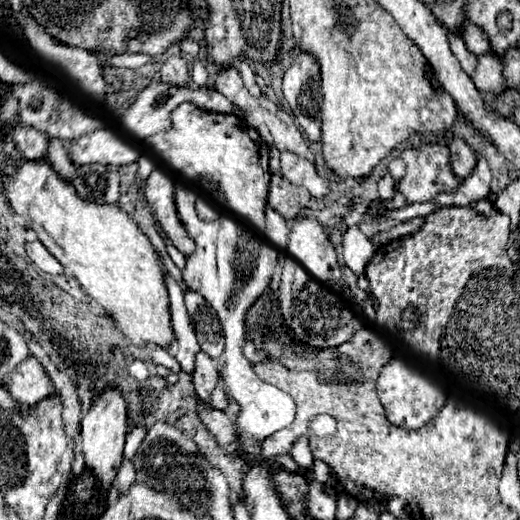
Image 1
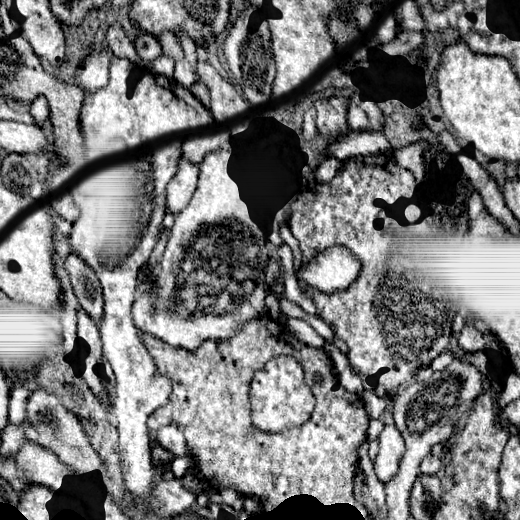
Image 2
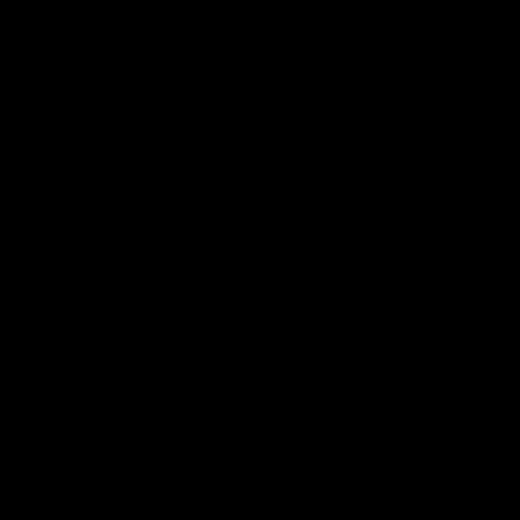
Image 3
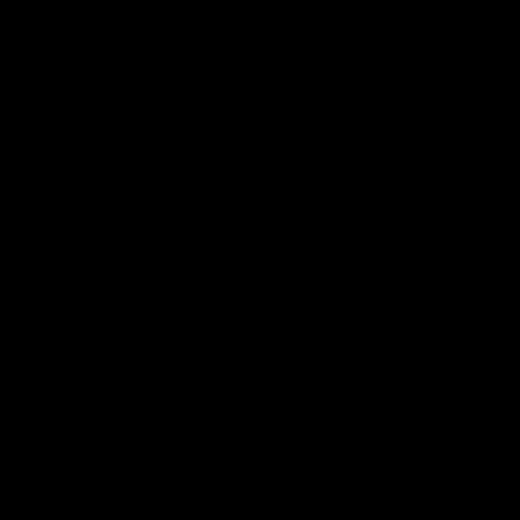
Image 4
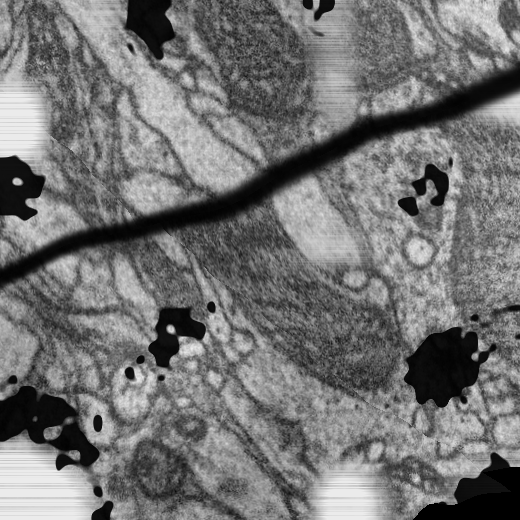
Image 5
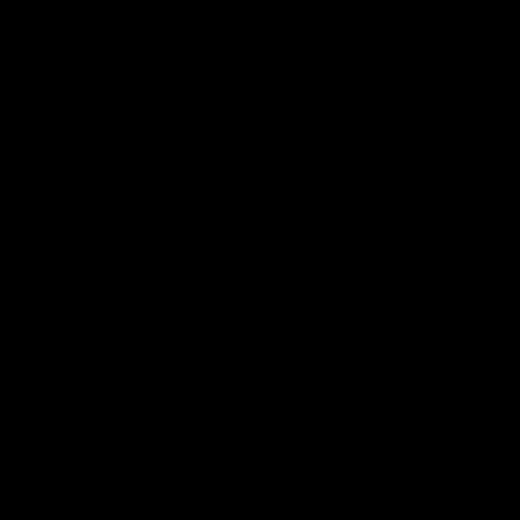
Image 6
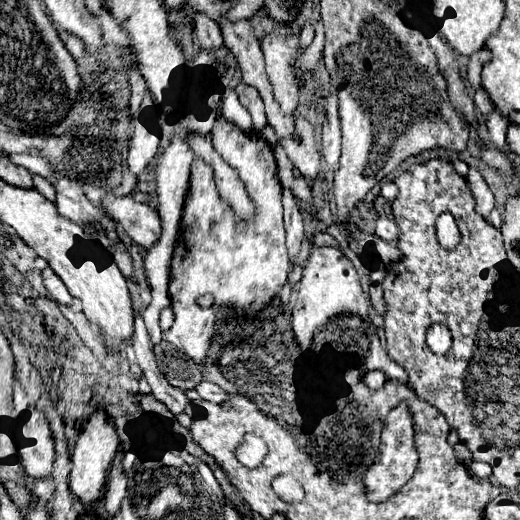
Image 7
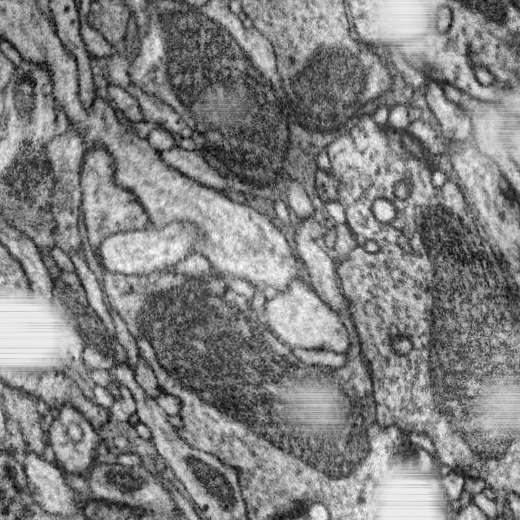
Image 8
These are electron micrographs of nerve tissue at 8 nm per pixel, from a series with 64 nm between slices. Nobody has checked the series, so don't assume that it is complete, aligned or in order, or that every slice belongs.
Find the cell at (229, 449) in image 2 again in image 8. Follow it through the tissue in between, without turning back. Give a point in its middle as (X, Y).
(294, 439)

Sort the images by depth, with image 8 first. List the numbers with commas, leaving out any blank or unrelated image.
8, 5, 7, 1, 2

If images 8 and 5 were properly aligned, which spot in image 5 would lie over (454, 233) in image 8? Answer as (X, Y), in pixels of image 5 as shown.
(484, 123)

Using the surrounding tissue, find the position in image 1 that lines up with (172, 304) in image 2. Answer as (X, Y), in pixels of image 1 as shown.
(282, 340)

